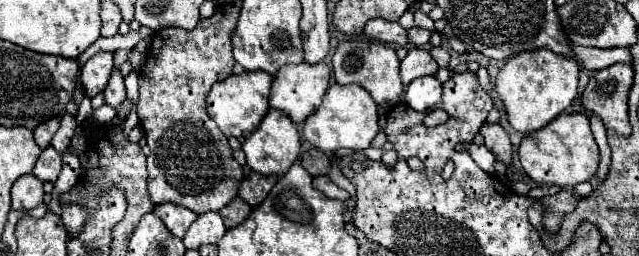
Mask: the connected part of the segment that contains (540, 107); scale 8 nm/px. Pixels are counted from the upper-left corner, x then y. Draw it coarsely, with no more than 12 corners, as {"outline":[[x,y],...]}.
{"outline":[[524,51],[494,89],[510,125],[534,133],[576,97],[580,65]]}

